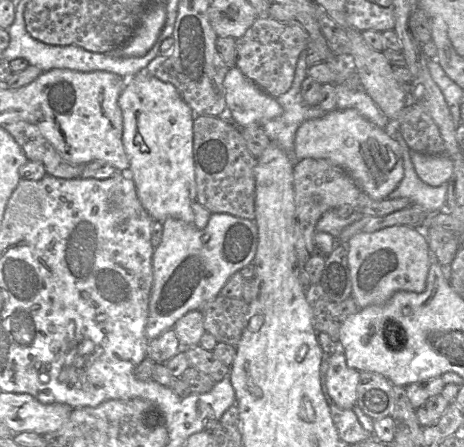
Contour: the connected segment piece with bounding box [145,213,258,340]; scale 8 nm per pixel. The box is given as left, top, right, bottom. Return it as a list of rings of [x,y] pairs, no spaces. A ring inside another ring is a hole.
[[[212,213],[204,229],[197,229],[193,224],[186,224],[175,218],[167,218],[162,224],[161,243],[154,249],[152,255],[153,284],[145,328],[148,340],[174,328],[176,322],[186,313],[199,310],[203,304],[219,295],[225,283],[234,273],[253,263],[258,241],[258,231],[254,221],[225,213]]]

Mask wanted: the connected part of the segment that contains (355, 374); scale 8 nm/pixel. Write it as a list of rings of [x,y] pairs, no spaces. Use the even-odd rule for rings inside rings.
[[[344,352],[334,353],[328,361],[326,385],[333,403],[342,409],[353,409],[357,404],[360,371],[347,365]]]

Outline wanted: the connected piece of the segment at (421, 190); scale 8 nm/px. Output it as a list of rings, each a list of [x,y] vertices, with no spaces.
[[[393,129],[391,133],[401,146],[404,176],[398,186],[385,199],[406,197],[410,199],[413,206],[424,211],[439,211],[447,203],[447,183],[431,186],[423,182],[416,173],[411,160],[410,148],[400,131]]]

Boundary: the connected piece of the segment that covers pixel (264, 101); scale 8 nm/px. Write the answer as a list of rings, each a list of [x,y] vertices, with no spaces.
[[[238,67],[229,69],[224,79],[227,115],[238,127],[263,124],[279,117],[282,106],[276,97],[258,87]]]

